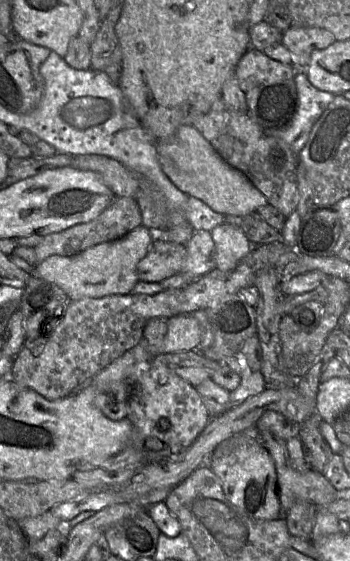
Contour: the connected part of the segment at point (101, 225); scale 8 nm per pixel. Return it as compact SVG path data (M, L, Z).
M114 196L112 202L93 220L43 236L34 248L37 264L51 255L72 256L100 243L117 240L140 225L142 215L137 201L132 197Z

